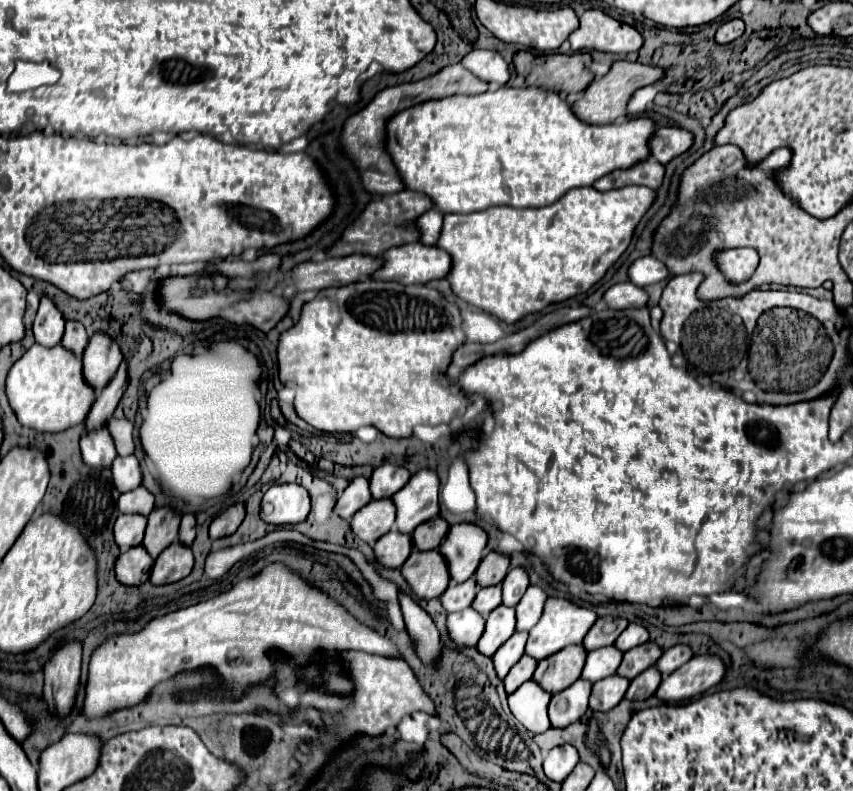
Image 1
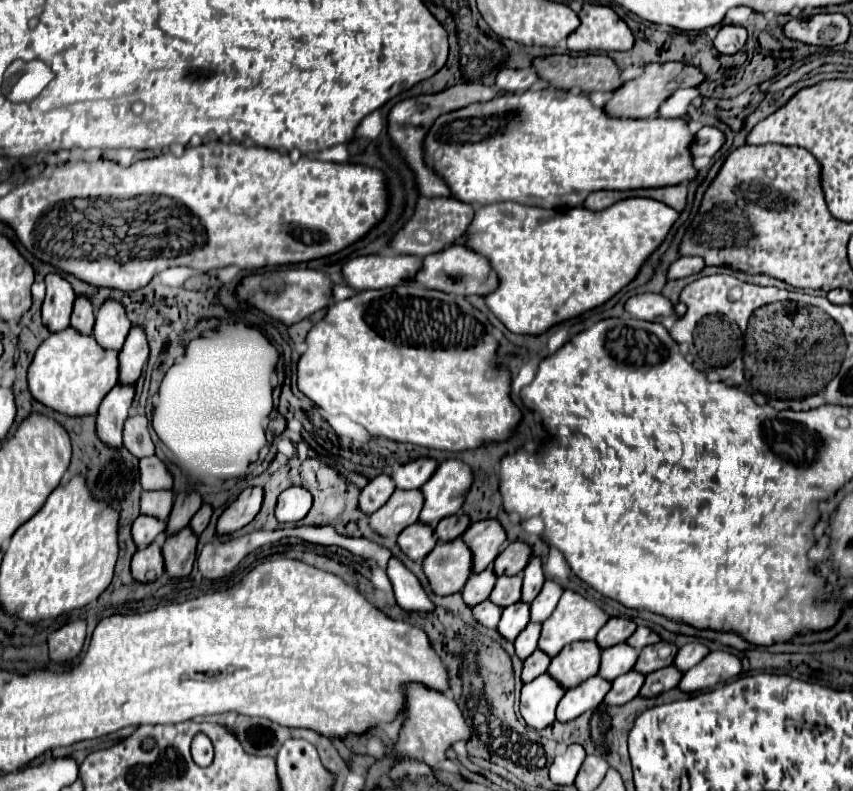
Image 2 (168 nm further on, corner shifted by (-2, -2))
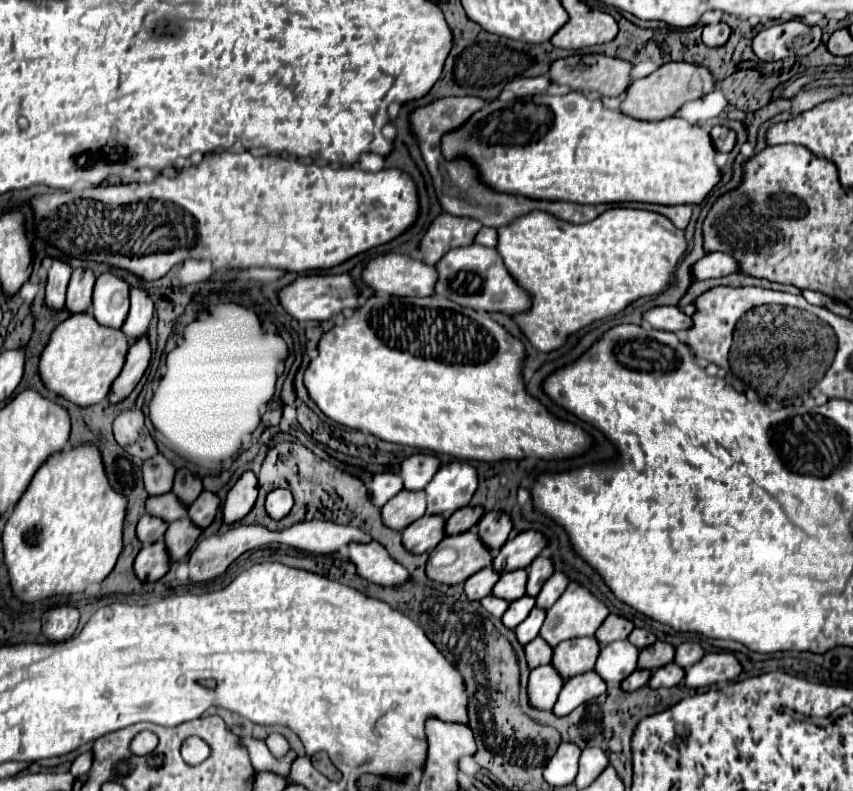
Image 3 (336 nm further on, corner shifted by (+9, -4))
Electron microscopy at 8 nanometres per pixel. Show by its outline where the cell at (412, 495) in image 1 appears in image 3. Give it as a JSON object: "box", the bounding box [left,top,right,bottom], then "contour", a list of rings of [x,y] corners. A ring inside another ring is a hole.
{"box":[426,462,478,516],"contour":[[[448,462],[438,468],[426,486],[428,508],[426,514],[450,516],[458,508],[468,506],[478,486],[478,474],[468,462]]]}

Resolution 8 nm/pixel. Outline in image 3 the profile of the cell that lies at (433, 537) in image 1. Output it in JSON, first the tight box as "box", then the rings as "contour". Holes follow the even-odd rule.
{"box":[446,506,484,536],"contour":[[[466,506],[466,508],[460,508],[458,512],[454,512],[448,520],[446,520],[446,536],[454,536],[454,534],[460,534],[460,532],[466,532],[470,530],[480,518],[482,518],[484,510],[478,506],[478,508],[472,508],[472,506]]]}

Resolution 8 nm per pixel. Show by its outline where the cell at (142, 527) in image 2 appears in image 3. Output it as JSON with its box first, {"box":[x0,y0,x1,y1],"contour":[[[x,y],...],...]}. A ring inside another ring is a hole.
{"box":[136,514,168,546],"contour":[[[144,514],[136,526],[136,536],[142,542],[142,546],[148,546],[148,544],[154,544],[156,540],[160,540],[164,536],[166,528],[168,528],[168,524],[164,520]]]}

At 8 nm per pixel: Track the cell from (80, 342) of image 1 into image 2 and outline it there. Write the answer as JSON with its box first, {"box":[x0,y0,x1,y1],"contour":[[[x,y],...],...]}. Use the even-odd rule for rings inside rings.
{"box":[71,294,95,334],"contour":[[[81,294],[75,300],[75,308],[73,308],[73,314],[71,314],[71,326],[81,330],[83,334],[91,334],[93,324],[95,324],[95,308],[93,308],[91,300]]]}

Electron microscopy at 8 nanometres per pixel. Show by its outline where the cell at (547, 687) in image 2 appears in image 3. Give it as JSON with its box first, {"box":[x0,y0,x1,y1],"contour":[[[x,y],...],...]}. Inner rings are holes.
{"box":[528,664,564,710],"contour":[[[550,664],[534,668],[528,678],[530,706],[536,710],[550,710],[556,704],[562,684],[564,684],[564,680],[558,676],[558,672],[554,672],[554,668]]]}

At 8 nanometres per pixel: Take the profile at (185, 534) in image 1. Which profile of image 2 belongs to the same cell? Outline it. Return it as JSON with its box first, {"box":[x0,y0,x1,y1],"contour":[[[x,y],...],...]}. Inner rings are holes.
{"box":[189,504,213,534],"contour":[[[203,504],[201,510],[191,518],[191,524],[189,526],[195,530],[195,534],[201,534],[207,528],[211,516],[213,516],[213,506],[211,504]]]}

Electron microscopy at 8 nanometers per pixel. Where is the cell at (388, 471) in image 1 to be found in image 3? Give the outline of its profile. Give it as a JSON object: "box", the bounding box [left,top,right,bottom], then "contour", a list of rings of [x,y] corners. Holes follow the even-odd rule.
{"box":[400,454,440,490],"contour":[[[412,454],[402,462],[400,476],[406,490],[424,490],[440,466],[440,460],[430,454]]]}

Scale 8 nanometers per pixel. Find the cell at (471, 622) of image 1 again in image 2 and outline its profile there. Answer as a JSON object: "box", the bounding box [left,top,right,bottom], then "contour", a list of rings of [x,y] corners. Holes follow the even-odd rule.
{"box":[473,600,503,628],"contour":[[[485,600],[485,602],[481,602],[481,604],[477,604],[473,608],[475,620],[481,622],[483,626],[487,626],[487,628],[497,628],[499,618],[501,618],[501,612],[503,612],[503,608],[497,606],[497,604],[493,604],[491,600]]]}

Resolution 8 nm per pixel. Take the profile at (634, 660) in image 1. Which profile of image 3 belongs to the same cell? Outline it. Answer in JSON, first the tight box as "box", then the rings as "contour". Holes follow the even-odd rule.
{"box":[638,642,674,670],"contour":[[[656,642],[650,648],[642,648],[638,656],[638,668],[658,670],[674,660],[674,648],[668,642]]]}

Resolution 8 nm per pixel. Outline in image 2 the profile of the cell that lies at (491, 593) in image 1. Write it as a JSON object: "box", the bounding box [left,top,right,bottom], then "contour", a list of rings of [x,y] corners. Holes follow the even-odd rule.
{"box":[489,576,523,608],"contour":[[[501,576],[489,596],[491,602],[497,602],[501,608],[507,608],[521,600],[521,586],[523,586],[523,576]]]}

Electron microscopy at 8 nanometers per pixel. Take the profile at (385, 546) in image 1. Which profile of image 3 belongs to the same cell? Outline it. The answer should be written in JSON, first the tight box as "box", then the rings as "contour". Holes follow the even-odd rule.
{"box":[402,516,444,554],"contour":[[[422,516],[402,530],[402,546],[412,554],[424,554],[438,546],[444,538],[442,516]]]}

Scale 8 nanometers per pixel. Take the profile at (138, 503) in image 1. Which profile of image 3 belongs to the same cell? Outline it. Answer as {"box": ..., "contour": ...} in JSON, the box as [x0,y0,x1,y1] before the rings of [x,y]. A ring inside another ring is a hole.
{"box":[146,492,186,524],"contour":[[[172,492],[162,496],[150,496],[146,500],[146,512],[160,520],[166,520],[168,524],[186,516],[186,508],[178,502],[178,498]]]}

